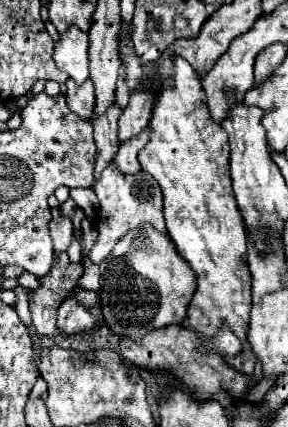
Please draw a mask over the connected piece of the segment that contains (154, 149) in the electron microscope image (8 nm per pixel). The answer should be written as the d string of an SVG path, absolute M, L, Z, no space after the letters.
M172 57L174 75L164 79L160 87L156 87L152 117L148 123L150 141L138 153L138 161L142 171L150 173L164 195L164 217L166 217L166 231L174 241L178 255L194 269L198 277L198 287L188 307L188 325L198 331L200 335L208 335L208 331L216 331L216 323L224 319L240 339L244 339L244 351L236 355L236 359L226 359L230 367L240 371L254 373L256 357L252 355L246 331L250 321L250 307L252 307L252 293L250 293L250 269L248 269L248 239L244 231L244 223L240 223L240 209L236 207L236 199L232 199L232 183L230 183L230 167L228 167L228 137L218 123L208 119L208 105L204 99L204 91L200 81L194 75L194 69L182 57Z

